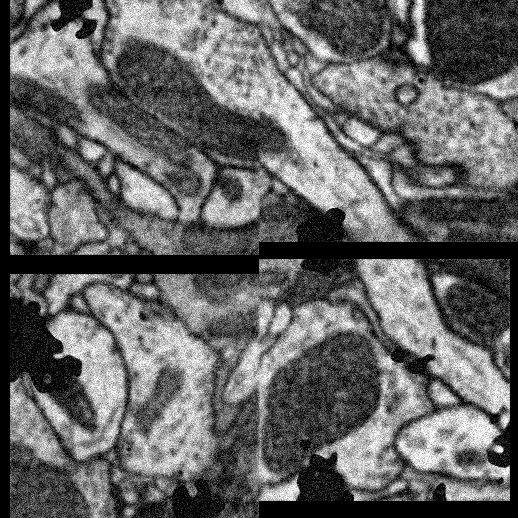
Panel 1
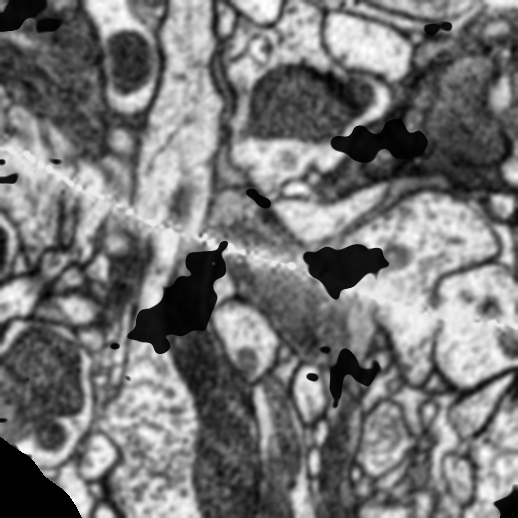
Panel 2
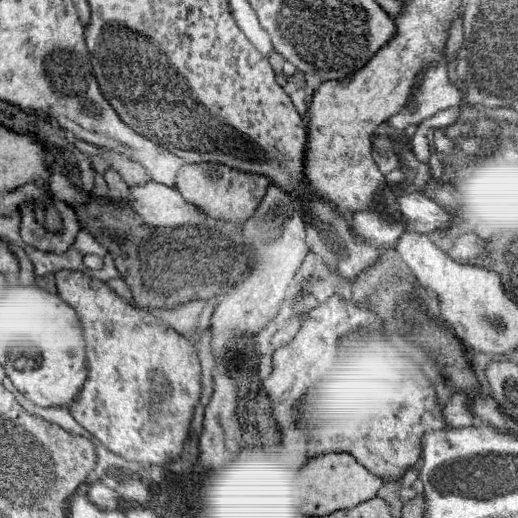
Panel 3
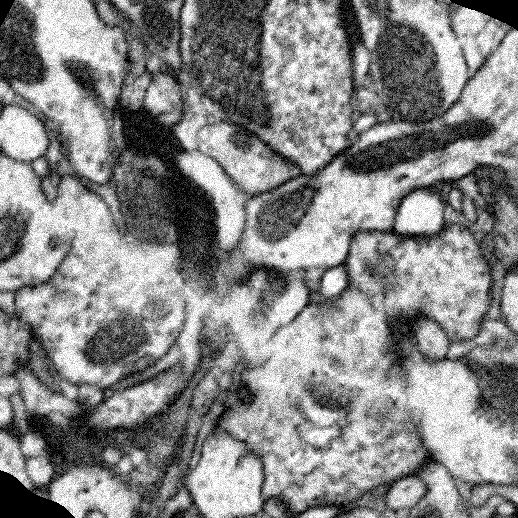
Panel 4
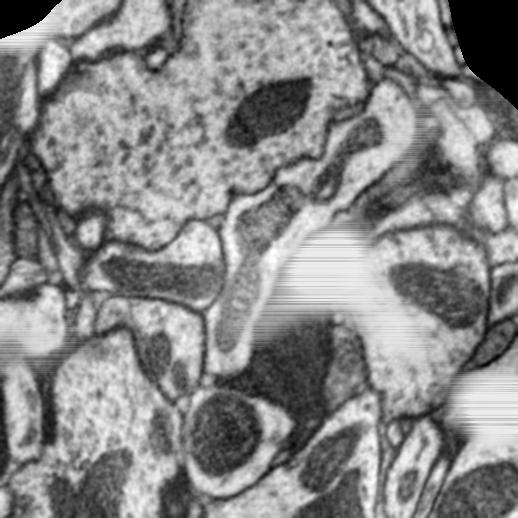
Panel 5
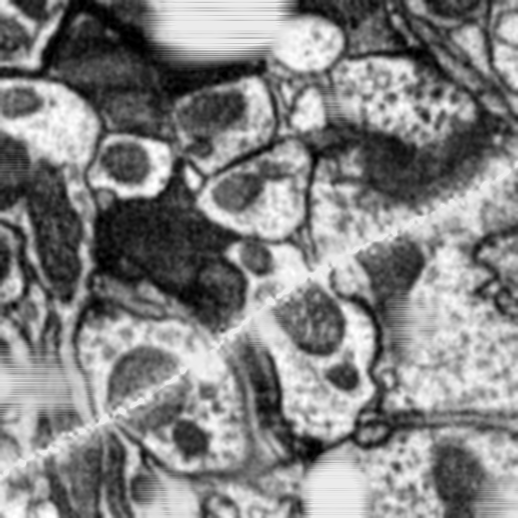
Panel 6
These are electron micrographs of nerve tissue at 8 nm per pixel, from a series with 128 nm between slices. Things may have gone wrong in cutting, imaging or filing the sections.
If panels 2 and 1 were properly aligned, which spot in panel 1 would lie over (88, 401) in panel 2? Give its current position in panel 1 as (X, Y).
(288, 25)

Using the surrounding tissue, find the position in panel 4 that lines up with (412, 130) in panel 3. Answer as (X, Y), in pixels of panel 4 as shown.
(446, 205)

